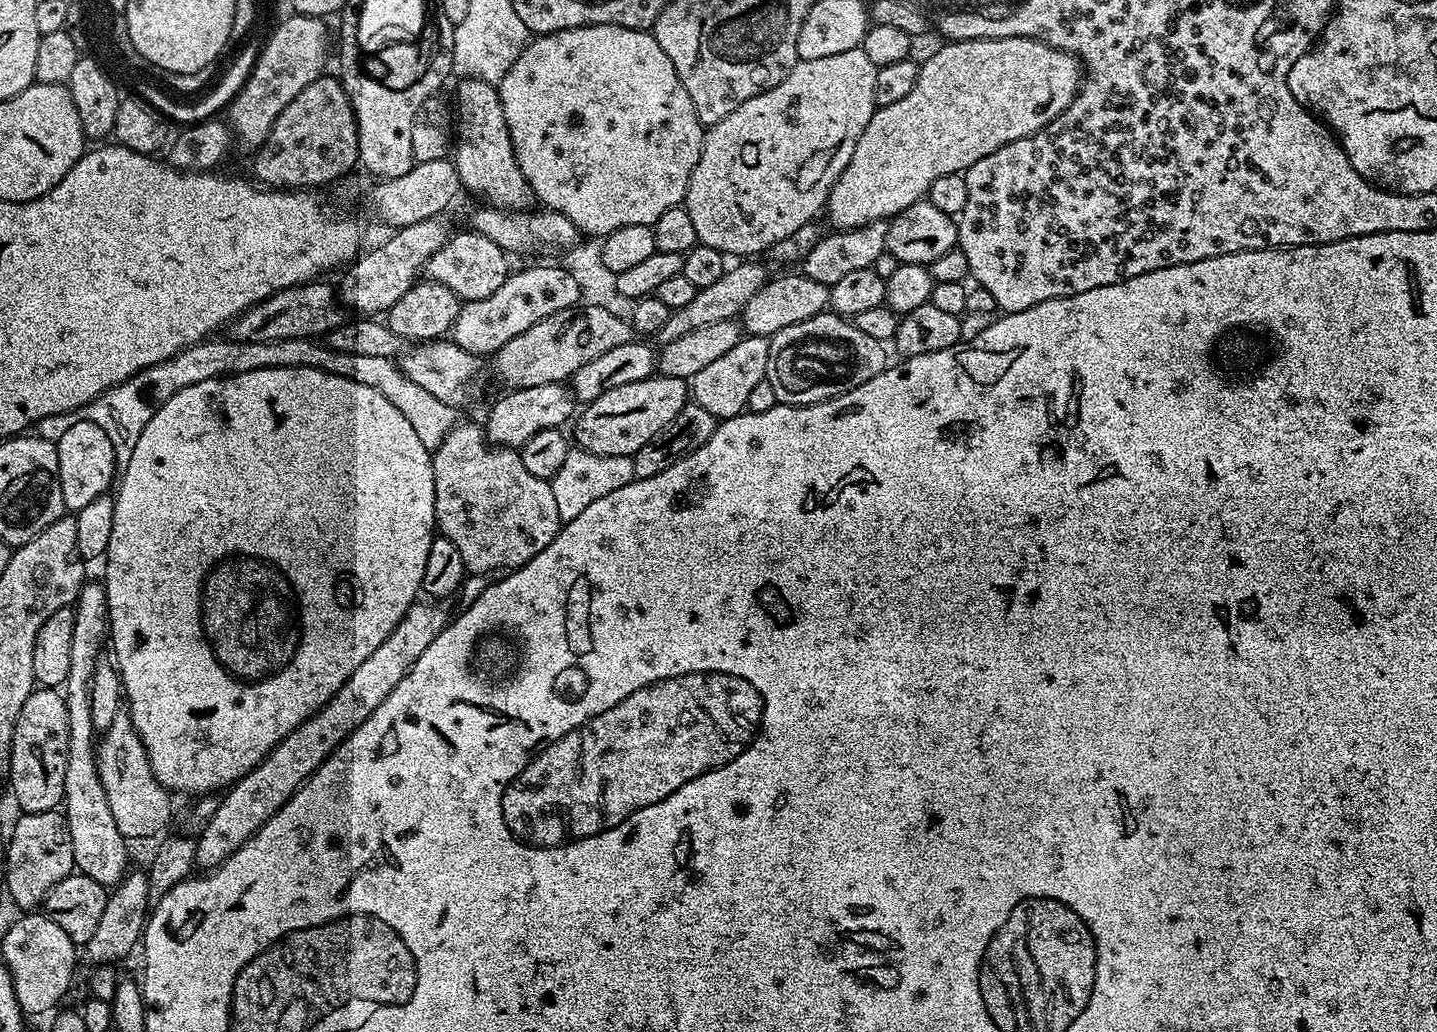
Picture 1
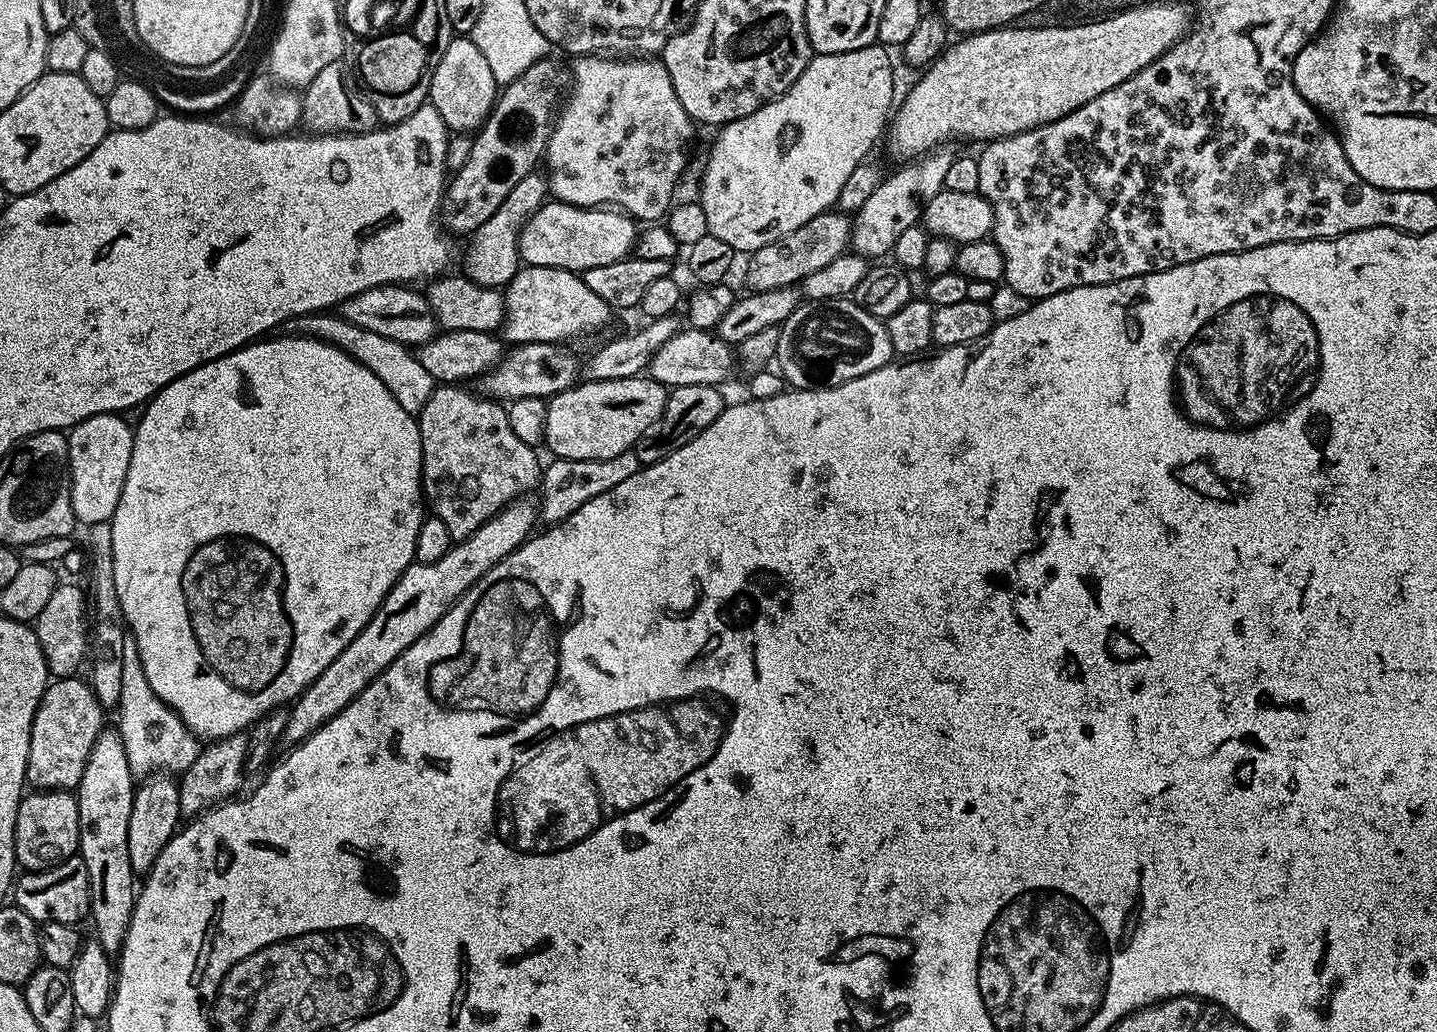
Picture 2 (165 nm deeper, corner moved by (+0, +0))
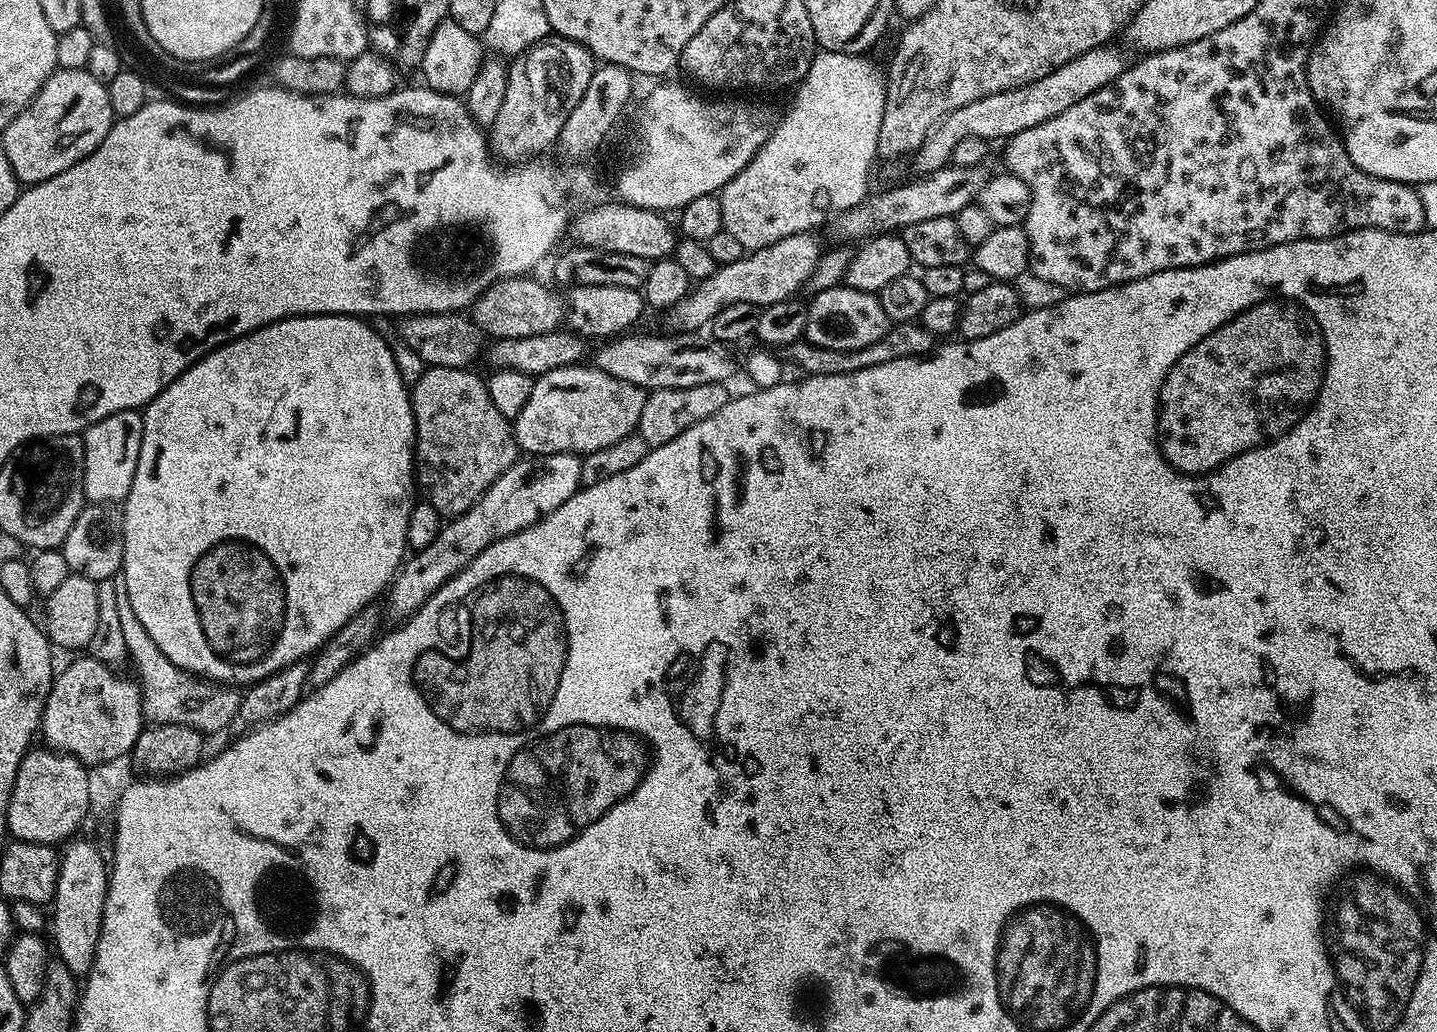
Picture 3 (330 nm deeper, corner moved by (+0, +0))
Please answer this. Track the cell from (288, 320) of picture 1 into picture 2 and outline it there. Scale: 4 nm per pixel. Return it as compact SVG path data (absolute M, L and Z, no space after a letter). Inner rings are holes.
M402 284L374 286L344 301L339 305L338 312L364 330L374 330L374 334L382 334L382 338L394 338L394 342L399 344L419 346L437 334L438 325L427 295L423 291L415 292L414 289L415 287Z

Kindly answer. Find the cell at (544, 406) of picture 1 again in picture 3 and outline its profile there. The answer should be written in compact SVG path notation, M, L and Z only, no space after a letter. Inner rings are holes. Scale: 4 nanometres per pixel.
M815 231L790 234L790 238L782 238L765 248L749 251L742 258L738 258L738 262L719 265L714 270L714 274L710 274L710 278L699 281L676 303L674 311L669 315L673 315L668 320L669 326L672 327L669 329L676 334L696 334L692 332L698 331L703 324L704 327L711 325L714 314L718 314L718 310L726 310L726 306L734 306L734 302L750 302L751 304L757 304L762 309L774 302L793 299L799 293L796 291L803 284L805 287L811 281L814 268L818 266L820 261L822 247L820 248L820 240L816 235Z

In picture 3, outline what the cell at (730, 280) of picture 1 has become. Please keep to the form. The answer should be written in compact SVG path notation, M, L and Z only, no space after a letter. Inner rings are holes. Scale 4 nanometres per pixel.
M949 166L946 168L939 168L939 170L937 170L934 173L921 175L919 178L916 178L920 180L912 180L909 182L909 184L902 185L901 188L890 188L886 192L880 193L878 196L875 196L875 194L869 195L858 206L854 206L850 210L841 212L839 216L835 217L834 225L836 224L836 236L838 239L840 239L837 241L852 242L848 240L856 240L855 242L863 242L872 239L872 237L874 236L886 236L889 234L899 233L906 226L914 226L914 222L926 222L929 218L946 218L947 216L955 218L955 216L958 214L958 210L962 210L964 207L967 206L967 204L973 203L973 201L975 201L977 197L979 197L981 190L984 189L984 184L987 183L990 177L989 173L988 172L984 173L984 171L985 169L983 167L957 168L955 166Z

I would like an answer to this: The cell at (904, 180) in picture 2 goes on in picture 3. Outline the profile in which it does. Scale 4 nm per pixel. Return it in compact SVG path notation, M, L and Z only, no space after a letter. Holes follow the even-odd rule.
M1112 47L1091 48L1089 52L1083 52L1078 58L1046 74L1046 78L1038 78L1038 82L1030 82L1021 88L1002 90L998 94L978 98L978 102L958 106L958 110L944 117L933 128L919 150L914 153L917 173L931 174L939 168L949 167L958 142L962 142L965 138L982 138L989 142L1007 141L1009 136L1018 134L1022 130L1030 130L1030 126L1038 126L1062 114L1062 110L1070 110L1074 102L1082 102L1082 98L1102 90L1107 84L1117 80L1126 67L1123 54Z

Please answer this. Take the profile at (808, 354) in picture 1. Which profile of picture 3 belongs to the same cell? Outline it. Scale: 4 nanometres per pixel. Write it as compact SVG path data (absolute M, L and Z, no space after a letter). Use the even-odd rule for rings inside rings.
M841 286L822 290L811 298L813 300L807 301L808 314L803 339L808 340L814 346L822 346L826 350L862 350L862 346L870 346L872 342L878 342L878 338L882 338L888 332L890 321L886 310L882 310L879 299L871 292Z

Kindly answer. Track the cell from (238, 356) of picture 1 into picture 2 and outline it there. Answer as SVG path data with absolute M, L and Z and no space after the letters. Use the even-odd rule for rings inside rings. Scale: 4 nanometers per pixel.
M325 310L313 312L311 316L294 316L282 328L289 336L317 336L362 362L375 376L382 378L382 386L386 386L386 390L390 390L390 394L398 398L398 406L402 406L402 410L407 412L420 413L438 387L438 381L432 377L430 370L426 370L426 366L422 366L422 362L418 362L416 352L409 345L394 342L394 338L382 338L382 334L374 334L374 330L364 330L342 315Z

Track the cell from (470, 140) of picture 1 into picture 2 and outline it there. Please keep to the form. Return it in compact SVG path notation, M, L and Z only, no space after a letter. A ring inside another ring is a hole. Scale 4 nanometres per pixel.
M453 35L444 48L444 53L438 58L438 66L434 70L434 78L430 78L428 91L428 100L434 110L442 114L442 122L446 122L453 133L475 133L492 113L497 95L498 85L482 50L471 35Z

